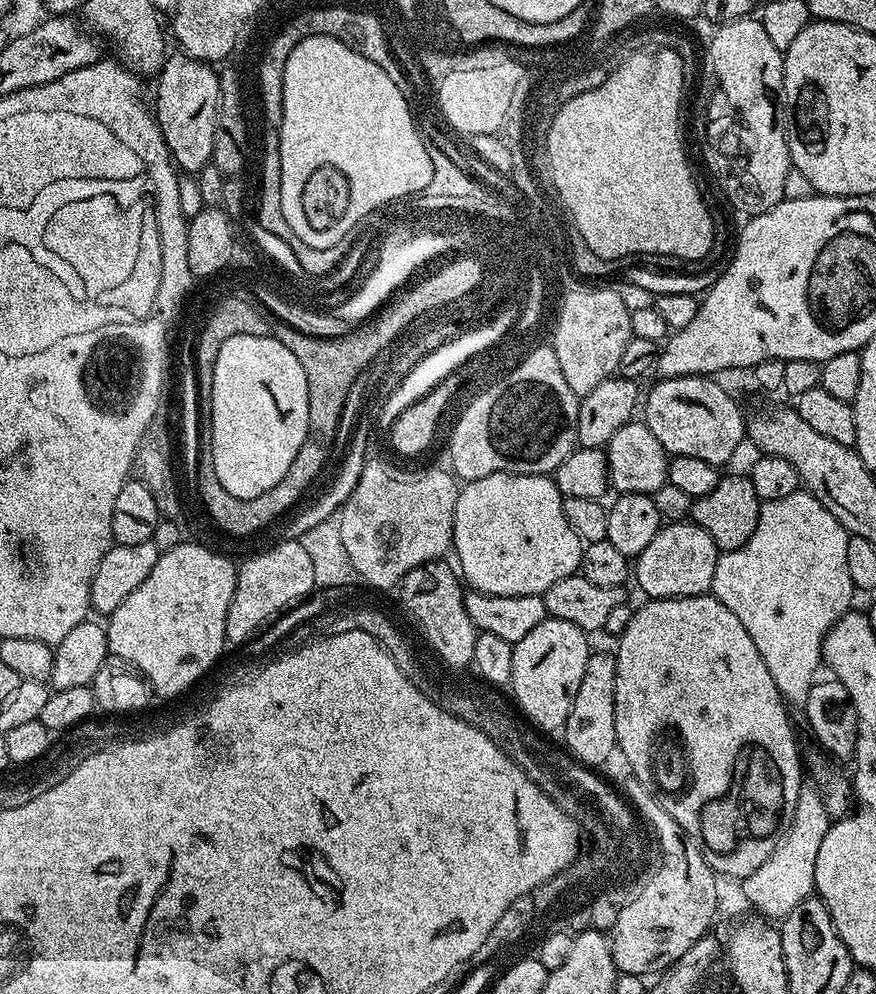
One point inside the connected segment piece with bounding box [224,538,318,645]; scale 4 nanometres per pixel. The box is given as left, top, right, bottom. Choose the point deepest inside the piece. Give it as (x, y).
(267, 585)

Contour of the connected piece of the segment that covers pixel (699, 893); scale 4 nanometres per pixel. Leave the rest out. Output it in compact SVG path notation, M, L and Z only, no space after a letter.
M635 778L629 779L628 796L632 799L632 808L637 812L647 813L648 819L656 825L656 831L660 832L660 841L663 844L662 860L658 862L656 871L656 880L644 888L644 896L636 900L636 904L631 904L625 909L619 909L617 921L610 930L610 939L612 941L612 957L616 963L617 973L626 975L636 975L648 978L651 972L660 974L665 969L671 967L676 959L681 958L686 950L693 946L694 942L710 932L713 927L712 919L718 916L715 904L715 878L717 873L713 872L712 867L704 860L700 853L700 848L692 840L685 836L682 826L654 798L642 782Z

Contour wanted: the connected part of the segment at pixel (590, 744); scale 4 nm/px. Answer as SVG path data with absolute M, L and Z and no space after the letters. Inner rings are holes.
M593 651L586 662L586 671L582 674L582 683L578 694L574 694L574 706L566 718L562 735L568 745L567 751L581 764L596 770L617 751L614 734L614 678L616 677L616 658L611 651Z

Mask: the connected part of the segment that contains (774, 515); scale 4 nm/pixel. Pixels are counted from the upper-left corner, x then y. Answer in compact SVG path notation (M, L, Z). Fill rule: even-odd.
M801 490L786 494L786 498L763 501L758 526L754 526L750 542L716 557L711 595L720 600L722 606L742 622L742 626L746 626L746 634L754 638L754 646L758 646L758 654L762 654L762 662L766 662L770 678L774 678L774 686L778 686L789 705L803 705L817 679L816 671L822 668L826 634L853 607L854 589L846 566L848 538L842 522L838 522L838 518L818 502L818 498Z

